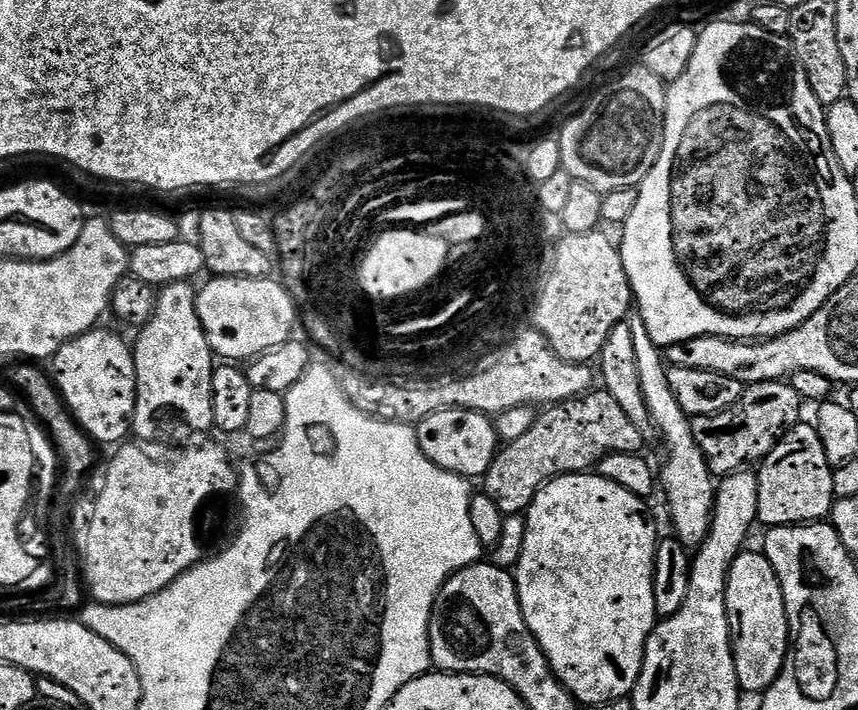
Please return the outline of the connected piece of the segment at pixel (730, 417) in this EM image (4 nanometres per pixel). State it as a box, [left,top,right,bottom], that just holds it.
[691,380,802,478]

